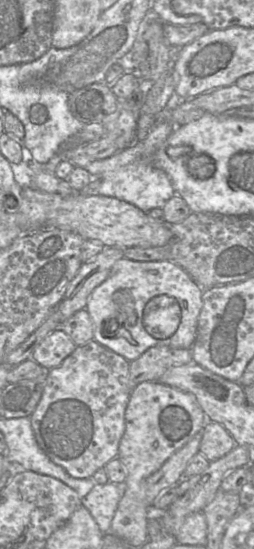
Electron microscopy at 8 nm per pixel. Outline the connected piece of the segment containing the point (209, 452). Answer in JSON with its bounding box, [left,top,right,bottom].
[199,421,236,462]

